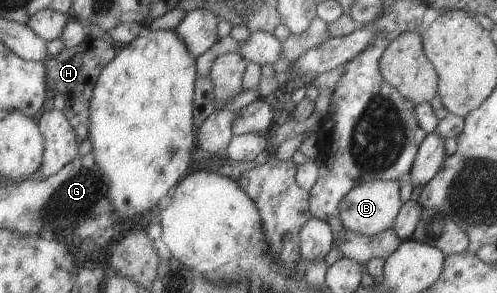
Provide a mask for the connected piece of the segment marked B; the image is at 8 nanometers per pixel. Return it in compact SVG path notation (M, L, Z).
M398 180L362 182L351 188L338 204L338 216L343 228L364 236L374 236L378 232L390 229L401 205L398 199L398 182Z

